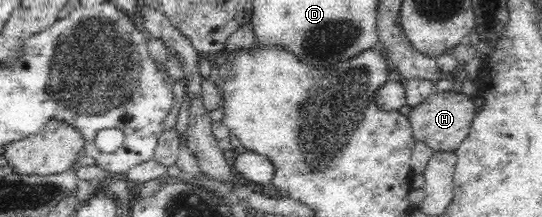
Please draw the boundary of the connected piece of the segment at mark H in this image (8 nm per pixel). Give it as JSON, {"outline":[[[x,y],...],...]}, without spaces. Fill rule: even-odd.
{"outline":[[[456,87],[449,92],[437,91],[429,96],[429,99],[412,107],[408,121],[412,127],[414,139],[424,142],[433,151],[454,151],[469,134],[474,117],[479,112],[472,99]]]}

